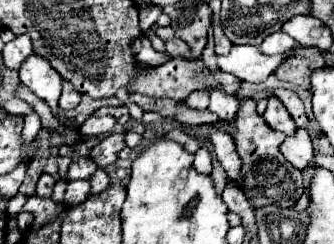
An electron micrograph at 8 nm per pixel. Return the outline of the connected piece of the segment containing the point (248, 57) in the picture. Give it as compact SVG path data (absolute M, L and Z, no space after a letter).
M233 44L227 56L217 56L217 66L221 72L233 74L239 80L263 82L281 64L285 56L265 56L257 46L237 46Z

